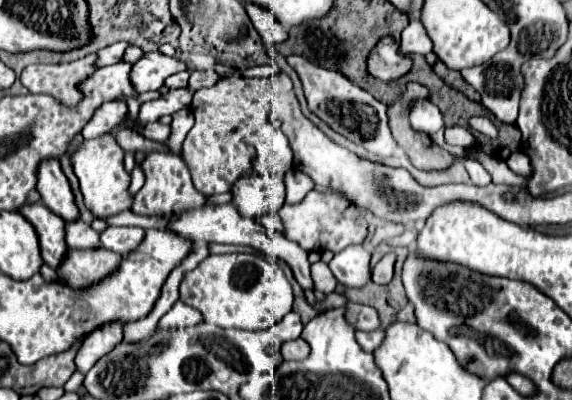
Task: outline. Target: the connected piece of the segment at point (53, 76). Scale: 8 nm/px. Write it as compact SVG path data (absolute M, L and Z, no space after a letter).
M86 55L72 63L56 63L56 65L28 65L20 81L30 93L48 93L58 101L76 103L80 93L76 85L94 73L96 55Z

